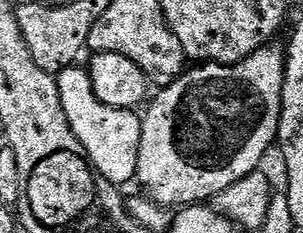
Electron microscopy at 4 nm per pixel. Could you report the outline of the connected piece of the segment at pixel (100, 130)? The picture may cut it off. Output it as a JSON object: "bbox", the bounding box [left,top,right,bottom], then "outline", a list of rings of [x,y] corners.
{"bbox":[56,65,142,183],"outline":[[[73,65],[56,76],[58,93],[62,97],[62,109],[66,109],[66,121],[74,129],[74,137],[82,145],[93,171],[104,183],[133,182],[138,169],[138,149],[142,141],[142,119],[135,110],[123,111],[110,105],[102,105],[92,88],[92,82],[83,66]]]}

